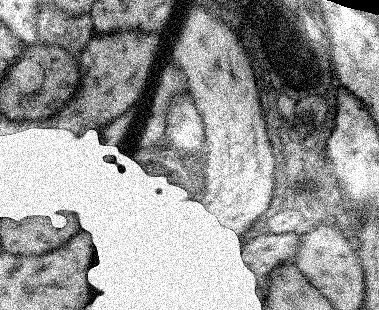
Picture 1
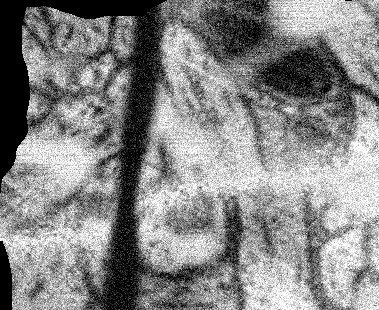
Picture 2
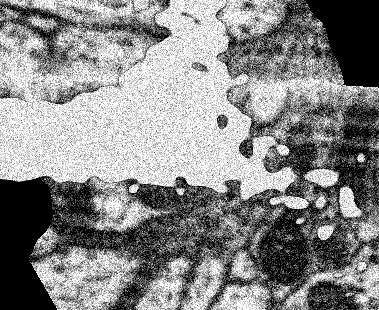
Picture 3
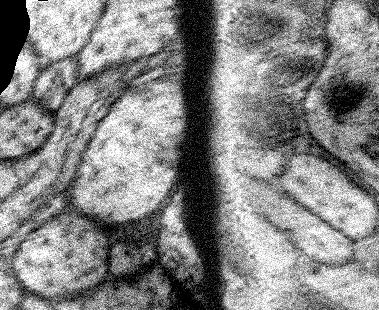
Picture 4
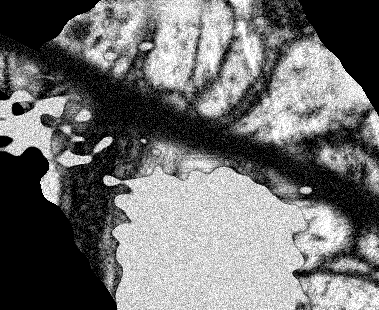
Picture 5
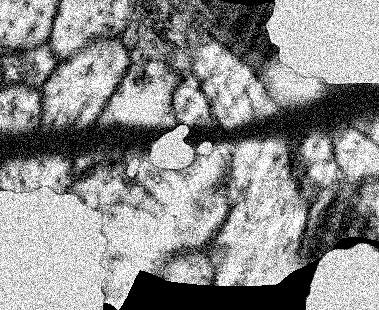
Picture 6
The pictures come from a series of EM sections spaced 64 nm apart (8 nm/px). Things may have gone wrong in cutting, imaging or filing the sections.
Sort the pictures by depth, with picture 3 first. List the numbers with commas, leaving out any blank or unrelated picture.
3, 4, 5, 6, 1, 2

